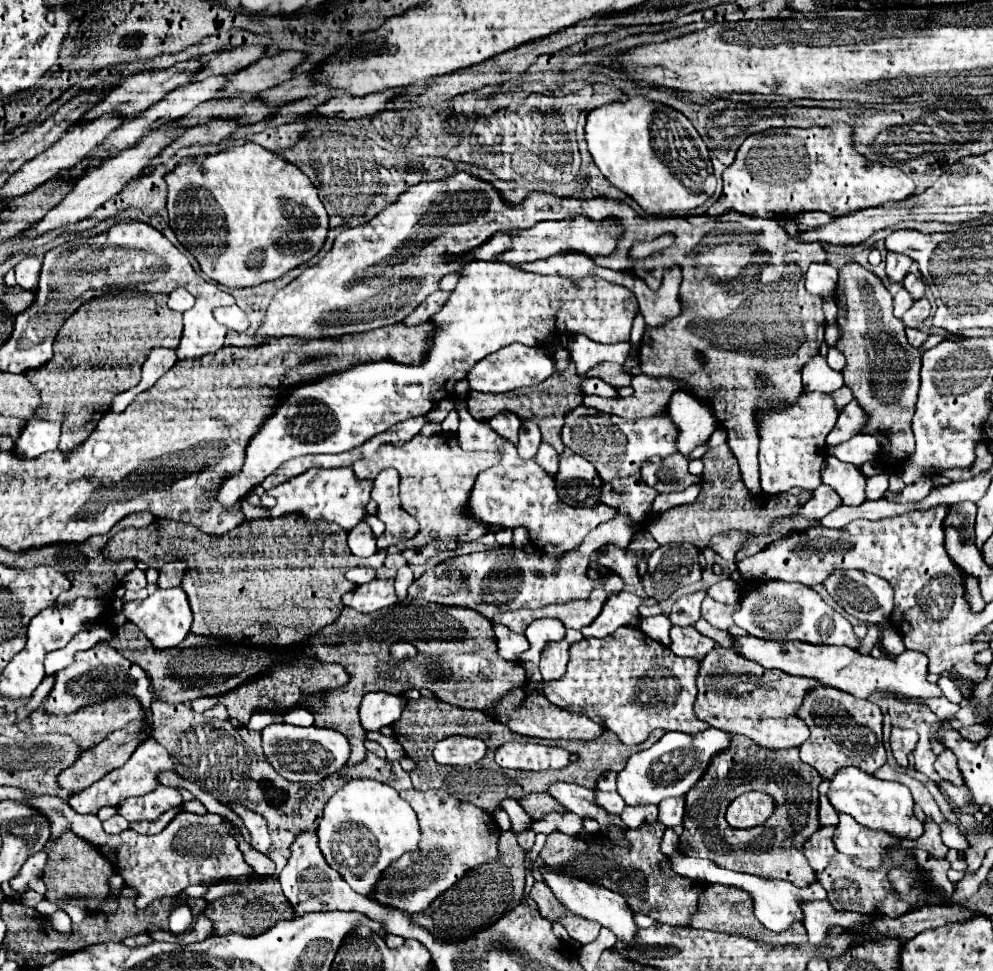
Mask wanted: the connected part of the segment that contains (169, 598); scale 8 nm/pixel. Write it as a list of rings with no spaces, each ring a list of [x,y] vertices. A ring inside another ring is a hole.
[[[157,587],[143,601],[127,601],[121,611],[131,623],[135,623],[145,633],[145,637],[153,643],[155,649],[169,649],[169,647],[179,645],[187,637],[191,623],[193,623],[189,599],[181,587],[173,587],[173,589]],[[147,615],[151,615],[151,617],[147,617]]]

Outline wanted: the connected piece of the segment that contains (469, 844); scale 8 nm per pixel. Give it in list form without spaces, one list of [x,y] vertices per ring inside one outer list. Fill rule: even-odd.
[[[405,791],[403,799],[413,807],[421,825],[421,849],[409,853],[411,865],[405,869],[405,863],[393,863],[377,887],[377,901],[381,905],[401,909],[407,913],[425,911],[435,897],[455,885],[469,869],[497,859],[497,841],[501,829],[495,819],[477,809],[455,799],[451,793],[439,791]]]

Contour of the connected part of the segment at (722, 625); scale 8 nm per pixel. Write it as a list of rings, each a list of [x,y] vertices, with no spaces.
[[[705,597],[703,605],[701,605],[701,617],[705,621],[709,621],[713,627],[721,629],[721,631],[729,631],[729,627],[733,627],[733,611],[739,609],[741,603],[733,603],[733,605],[723,605],[713,601],[711,597]]]

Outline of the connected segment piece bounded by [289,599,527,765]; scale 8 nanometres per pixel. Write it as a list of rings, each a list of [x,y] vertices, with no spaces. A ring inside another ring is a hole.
[[[421,599],[395,603],[389,609],[367,615],[367,621],[363,613],[345,607],[335,623],[327,625],[305,645],[289,651],[289,663],[293,665],[297,665],[297,661],[307,661],[307,657],[341,663],[351,677],[345,687],[325,693],[323,703],[313,697],[313,701],[309,701],[307,705],[307,709],[315,715],[317,727],[331,727],[347,737],[351,745],[347,765],[359,765],[365,761],[367,755],[366,730],[360,723],[357,709],[363,695],[369,691],[387,691],[393,695],[401,695],[413,685],[417,689],[425,687],[433,691],[437,699],[455,707],[489,711],[513,687],[521,687],[527,683],[525,667],[519,661],[507,661],[497,653],[497,637],[487,617],[465,607],[443,607]],[[399,639],[417,645],[421,659],[403,663],[393,661],[389,657],[389,645]]]

